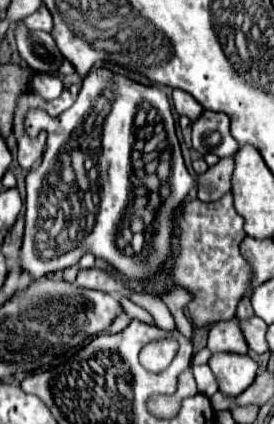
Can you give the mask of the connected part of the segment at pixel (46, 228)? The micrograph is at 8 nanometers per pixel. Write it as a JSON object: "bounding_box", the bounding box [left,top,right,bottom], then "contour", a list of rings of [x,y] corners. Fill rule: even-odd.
{"bounding_box":[20,67,196,279],"contour":[[[98,67],[86,75],[74,105],[62,115],[50,119],[44,129],[48,131],[48,143],[42,163],[26,175],[26,231],[20,251],[22,267],[30,271],[34,279],[40,279],[48,273],[76,265],[84,253],[92,253],[106,259],[114,269],[128,277],[152,277],[170,253],[172,213],[196,185],[180,153],[166,93],[154,85],[142,85],[124,75],[112,73],[106,67]],[[146,97],[148,101],[152,97],[152,107],[162,119],[172,149],[172,193],[162,199],[160,209],[156,211],[154,235],[152,239],[146,239],[146,255],[128,255],[116,249],[116,225],[120,225],[130,201],[134,117]],[[68,221],[74,221],[74,249]]]}

